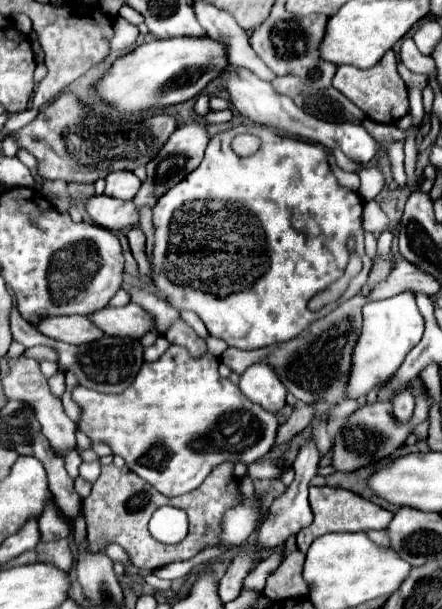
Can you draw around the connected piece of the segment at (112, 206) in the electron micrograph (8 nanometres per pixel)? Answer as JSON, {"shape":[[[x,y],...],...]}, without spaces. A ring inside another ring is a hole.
{"shape":[[[91,196],[87,200],[89,216],[107,230],[121,230],[139,222],[139,210],[133,200],[119,200],[111,196]]]}

